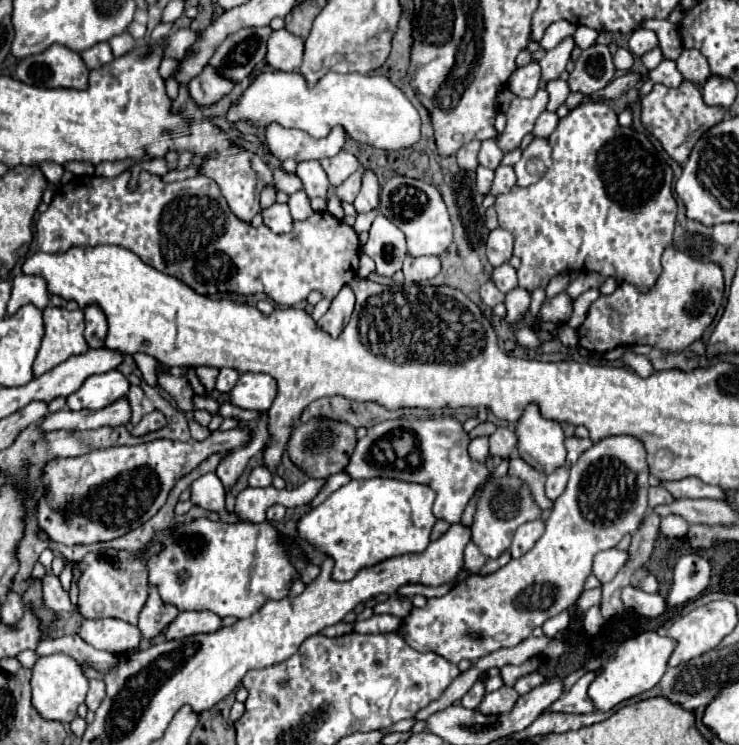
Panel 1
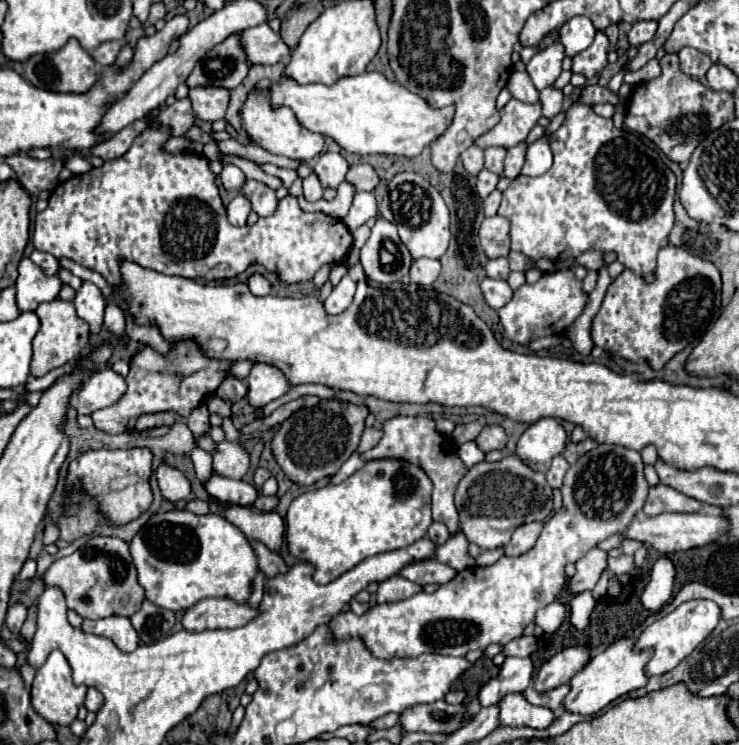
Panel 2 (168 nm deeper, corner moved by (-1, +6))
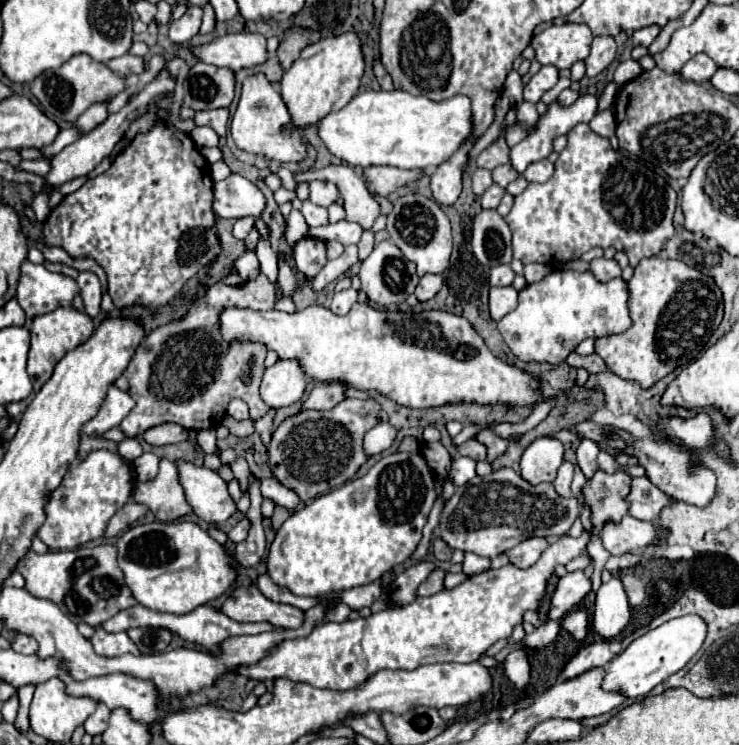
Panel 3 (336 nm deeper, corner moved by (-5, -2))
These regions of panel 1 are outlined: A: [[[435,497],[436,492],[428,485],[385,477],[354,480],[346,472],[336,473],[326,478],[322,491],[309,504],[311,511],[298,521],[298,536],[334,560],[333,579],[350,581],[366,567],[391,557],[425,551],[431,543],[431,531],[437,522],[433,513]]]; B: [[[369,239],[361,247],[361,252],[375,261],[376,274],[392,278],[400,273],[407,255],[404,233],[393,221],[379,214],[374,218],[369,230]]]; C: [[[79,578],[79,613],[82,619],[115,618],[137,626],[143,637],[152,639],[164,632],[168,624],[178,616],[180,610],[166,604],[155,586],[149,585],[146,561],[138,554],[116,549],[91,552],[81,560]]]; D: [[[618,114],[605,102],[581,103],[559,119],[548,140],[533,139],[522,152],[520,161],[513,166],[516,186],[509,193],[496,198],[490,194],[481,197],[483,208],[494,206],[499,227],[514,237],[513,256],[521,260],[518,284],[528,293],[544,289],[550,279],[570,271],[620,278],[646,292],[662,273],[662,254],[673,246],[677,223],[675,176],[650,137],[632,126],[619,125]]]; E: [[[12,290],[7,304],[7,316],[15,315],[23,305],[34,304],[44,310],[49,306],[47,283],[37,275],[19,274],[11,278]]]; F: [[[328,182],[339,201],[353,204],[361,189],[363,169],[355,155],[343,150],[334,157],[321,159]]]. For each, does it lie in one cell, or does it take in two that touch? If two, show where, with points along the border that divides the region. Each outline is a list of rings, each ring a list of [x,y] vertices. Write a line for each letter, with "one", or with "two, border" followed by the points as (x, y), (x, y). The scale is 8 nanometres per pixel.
A: two, border (351, 479), (334, 490), (321, 503), (311, 508)
B: one
C: two, border (151, 586), (143, 607), (139, 612), (137, 626)
D: two, border (547, 140), (550, 147), (551, 164), (545, 173), (532, 184), (516, 186)
E: one
F: two, border (361, 169), (350, 174), (333, 189)

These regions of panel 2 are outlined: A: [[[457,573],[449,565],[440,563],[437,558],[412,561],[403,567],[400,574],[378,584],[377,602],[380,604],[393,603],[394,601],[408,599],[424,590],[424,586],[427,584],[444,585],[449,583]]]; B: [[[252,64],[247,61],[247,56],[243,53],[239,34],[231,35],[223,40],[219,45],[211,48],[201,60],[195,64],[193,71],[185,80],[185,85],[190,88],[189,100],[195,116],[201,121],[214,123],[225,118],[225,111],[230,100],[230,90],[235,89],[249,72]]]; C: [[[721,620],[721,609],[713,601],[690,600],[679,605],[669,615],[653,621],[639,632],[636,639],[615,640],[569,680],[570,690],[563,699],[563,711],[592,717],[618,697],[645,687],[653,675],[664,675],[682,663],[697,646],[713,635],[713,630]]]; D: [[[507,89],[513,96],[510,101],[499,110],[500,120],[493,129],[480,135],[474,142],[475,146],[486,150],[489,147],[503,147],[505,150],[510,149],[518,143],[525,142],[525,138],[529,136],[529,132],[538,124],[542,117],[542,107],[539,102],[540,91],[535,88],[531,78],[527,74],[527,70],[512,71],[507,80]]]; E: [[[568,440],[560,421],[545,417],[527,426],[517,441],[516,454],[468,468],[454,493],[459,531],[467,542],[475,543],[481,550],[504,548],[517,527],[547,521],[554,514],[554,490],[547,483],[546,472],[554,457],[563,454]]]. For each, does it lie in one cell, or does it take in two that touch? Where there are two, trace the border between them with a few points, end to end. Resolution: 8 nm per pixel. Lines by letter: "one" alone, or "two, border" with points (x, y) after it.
A: two, border (400, 573), (404, 578), (423, 586)
B: two, border (190, 88), (197, 86), (220, 86), (229, 90)
C: two, border (634, 639), (633, 648), (636, 651), (651, 651), (643, 668), (648, 678)
D: two, border (513, 98), (527, 103), (538, 102)
E: two, border (515, 454), (533, 470), (545, 473)

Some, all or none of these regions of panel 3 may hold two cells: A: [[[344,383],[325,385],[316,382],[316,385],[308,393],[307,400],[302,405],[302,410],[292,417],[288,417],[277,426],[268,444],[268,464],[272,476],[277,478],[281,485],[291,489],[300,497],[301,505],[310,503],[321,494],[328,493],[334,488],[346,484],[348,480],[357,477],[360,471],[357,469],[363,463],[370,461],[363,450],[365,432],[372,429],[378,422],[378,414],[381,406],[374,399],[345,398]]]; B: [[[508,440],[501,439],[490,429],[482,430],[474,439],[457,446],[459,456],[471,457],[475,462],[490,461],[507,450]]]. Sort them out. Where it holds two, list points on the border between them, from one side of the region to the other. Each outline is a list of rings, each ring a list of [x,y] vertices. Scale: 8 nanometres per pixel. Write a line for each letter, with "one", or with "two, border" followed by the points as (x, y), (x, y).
A: two, border (346, 398), (343, 398), (328, 409), (302, 410)
B: two, border (474, 438), (477, 438), (486, 447), (486, 460)

